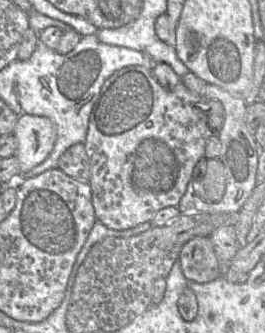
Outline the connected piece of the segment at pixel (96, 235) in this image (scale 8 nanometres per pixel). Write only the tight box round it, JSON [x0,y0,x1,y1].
[66,221,152,290]

